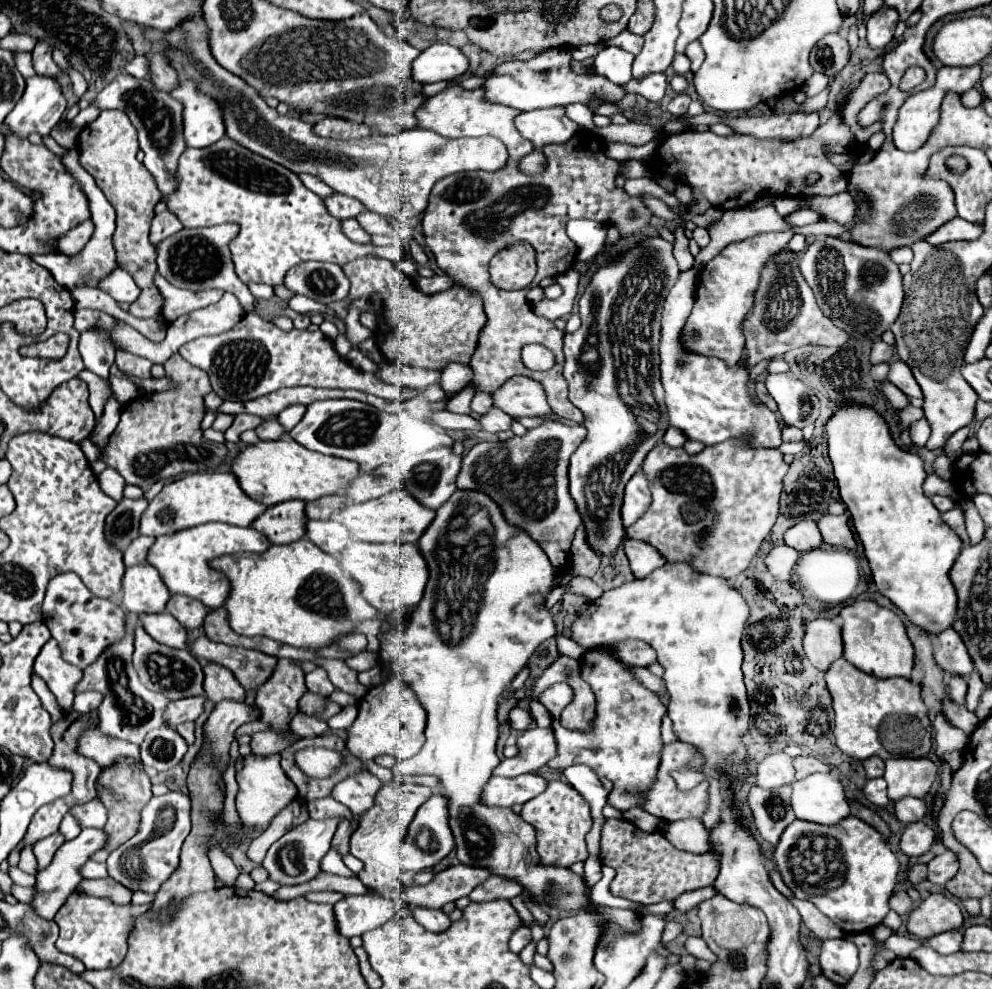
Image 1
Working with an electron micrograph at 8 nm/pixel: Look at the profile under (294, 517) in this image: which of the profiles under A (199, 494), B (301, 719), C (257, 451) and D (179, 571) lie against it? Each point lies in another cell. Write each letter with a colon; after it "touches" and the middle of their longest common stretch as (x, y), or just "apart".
A: touches (258, 516)
B: apart
C: touches (286, 500)
D: touches (261, 534)

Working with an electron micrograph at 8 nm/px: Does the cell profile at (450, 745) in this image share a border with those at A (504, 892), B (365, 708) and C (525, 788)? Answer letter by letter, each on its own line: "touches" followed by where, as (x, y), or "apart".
A: touches (509, 878)
B: touches (421, 706)
C: touches (485, 803)

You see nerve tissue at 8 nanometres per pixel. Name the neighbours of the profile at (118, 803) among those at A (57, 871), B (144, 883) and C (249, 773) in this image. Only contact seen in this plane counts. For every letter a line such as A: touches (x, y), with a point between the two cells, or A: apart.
A: touches (106, 837)
B: touches (137, 829)
C: apart

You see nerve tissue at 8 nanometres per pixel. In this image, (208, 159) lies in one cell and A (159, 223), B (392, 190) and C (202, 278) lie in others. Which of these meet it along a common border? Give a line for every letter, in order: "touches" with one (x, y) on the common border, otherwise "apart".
A: touches (177, 217)
B: touches (261, 155)
C: touches (228, 244)

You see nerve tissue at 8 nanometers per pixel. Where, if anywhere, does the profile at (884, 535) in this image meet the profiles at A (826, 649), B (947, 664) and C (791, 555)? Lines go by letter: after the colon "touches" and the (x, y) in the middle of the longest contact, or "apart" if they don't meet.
A: apart
B: touches (942, 630)
C: apart

